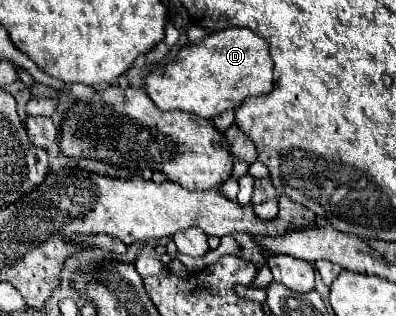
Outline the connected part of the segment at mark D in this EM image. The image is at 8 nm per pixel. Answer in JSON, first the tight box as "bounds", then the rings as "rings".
{"bounds":[144,27,274,119],"rings":[[[232,27],[232,29],[210,33],[198,43],[184,45],[178,53],[178,59],[168,63],[166,69],[156,69],[146,75],[144,87],[146,87],[148,97],[154,101],[154,105],[160,111],[182,109],[188,113],[196,113],[202,119],[214,119],[216,115],[222,115],[228,109],[236,109],[246,97],[268,93],[272,89],[272,65],[274,63],[268,53],[268,43],[264,39],[250,33],[248,29]]]}

